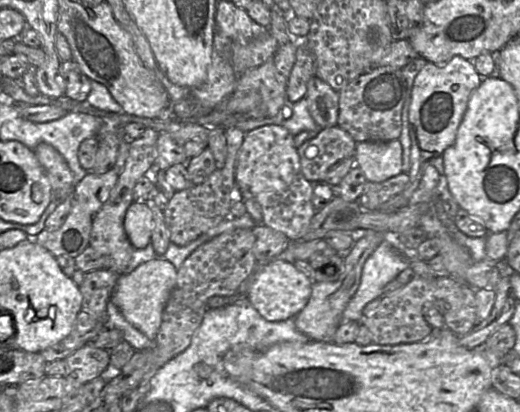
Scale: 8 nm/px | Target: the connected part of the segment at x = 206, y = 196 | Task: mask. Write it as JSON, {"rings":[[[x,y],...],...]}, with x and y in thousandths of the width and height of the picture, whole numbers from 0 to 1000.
{"rings":[[[456,308],[433,316],[437,379],[431,403],[413,410],[402,432],[367,456],[327,466],[327,485],[313,512],[319,546],[327,561],[327,583],[342,597],[354,597],[381,578],[387,568],[417,549],[435,532],[446,500],[444,468],[456,454],[452,410],[460,364],[471,335],[471,320]]]}

